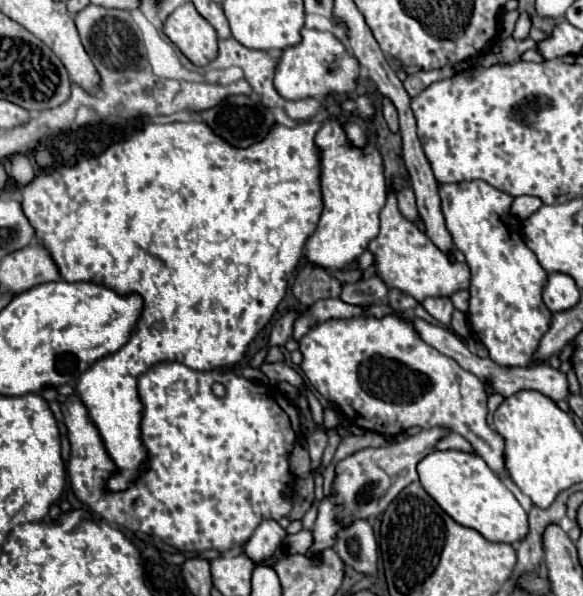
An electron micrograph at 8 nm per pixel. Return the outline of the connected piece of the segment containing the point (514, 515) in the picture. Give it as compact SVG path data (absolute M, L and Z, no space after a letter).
M434 451L418 463L420 483L426 493L460 525L478 531L492 543L516 543L528 535L528 515L504 483L476 453Z

